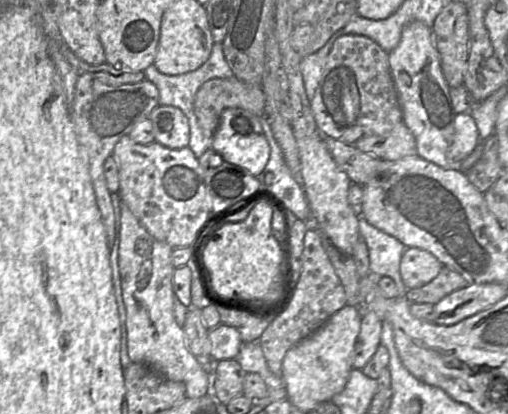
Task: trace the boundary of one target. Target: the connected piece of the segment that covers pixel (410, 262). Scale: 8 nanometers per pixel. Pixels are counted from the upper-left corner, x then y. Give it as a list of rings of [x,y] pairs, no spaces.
[[[407,247],[400,261],[400,275],[407,289],[424,286],[442,268],[442,263],[432,253],[415,247]]]

